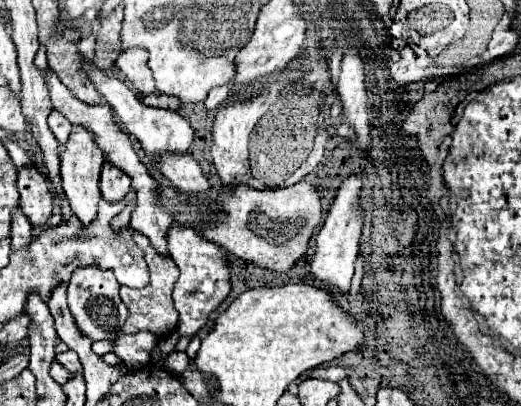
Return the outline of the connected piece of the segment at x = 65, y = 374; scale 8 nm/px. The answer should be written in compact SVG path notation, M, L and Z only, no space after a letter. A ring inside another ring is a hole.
M52 363L52 367L50 367L50 375L56 379L56 383L60 383L60 385L64 385L66 381L70 381L72 379L72 373L68 371L68 369L64 369L60 363Z

